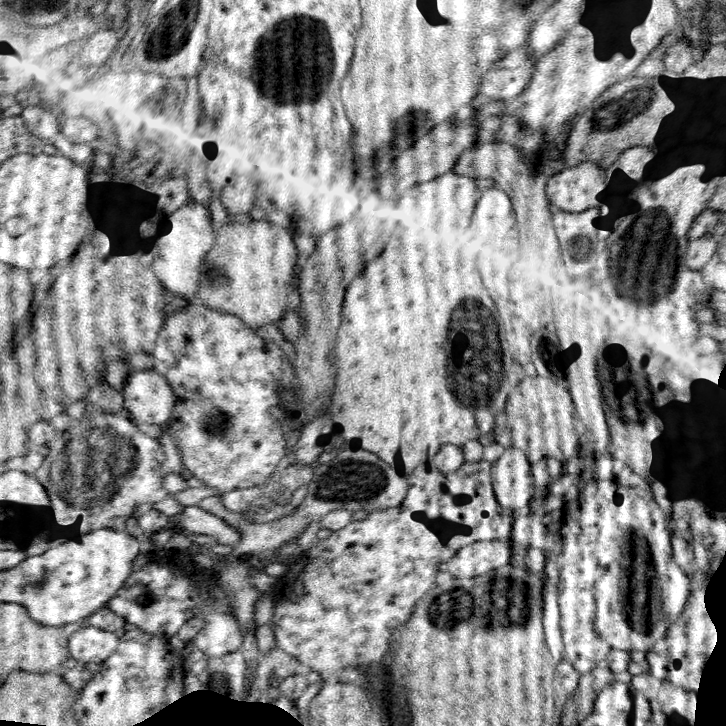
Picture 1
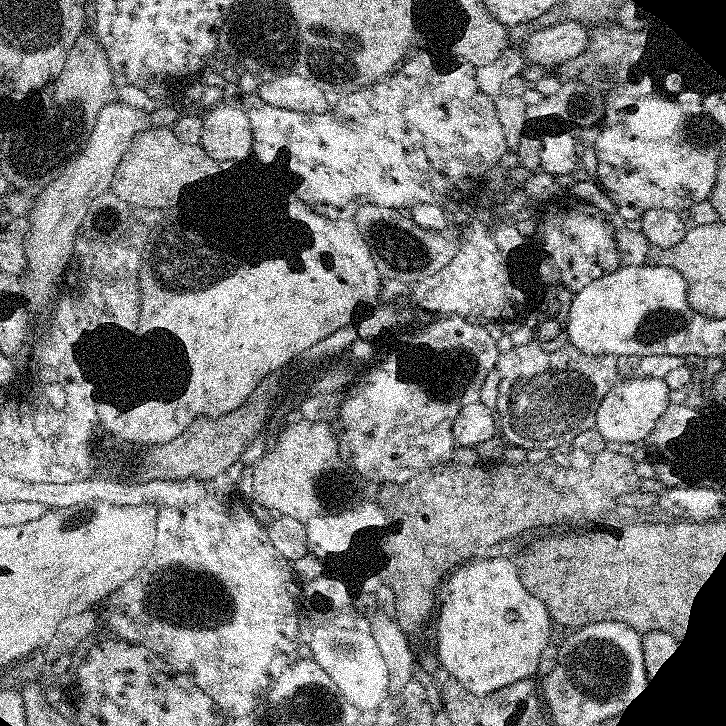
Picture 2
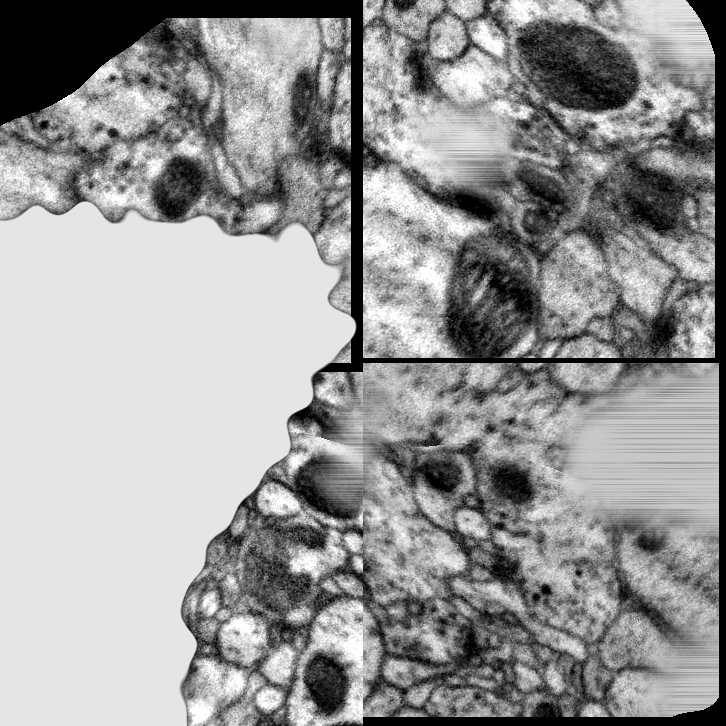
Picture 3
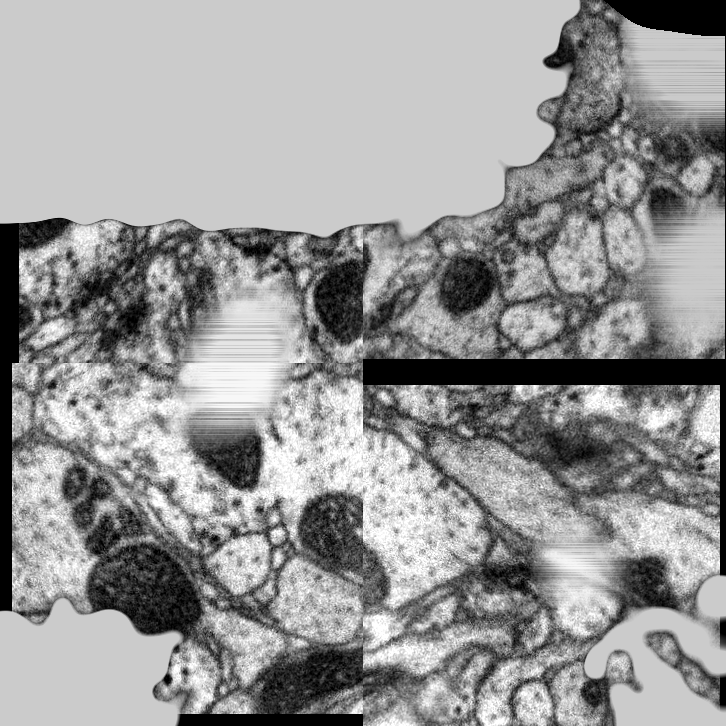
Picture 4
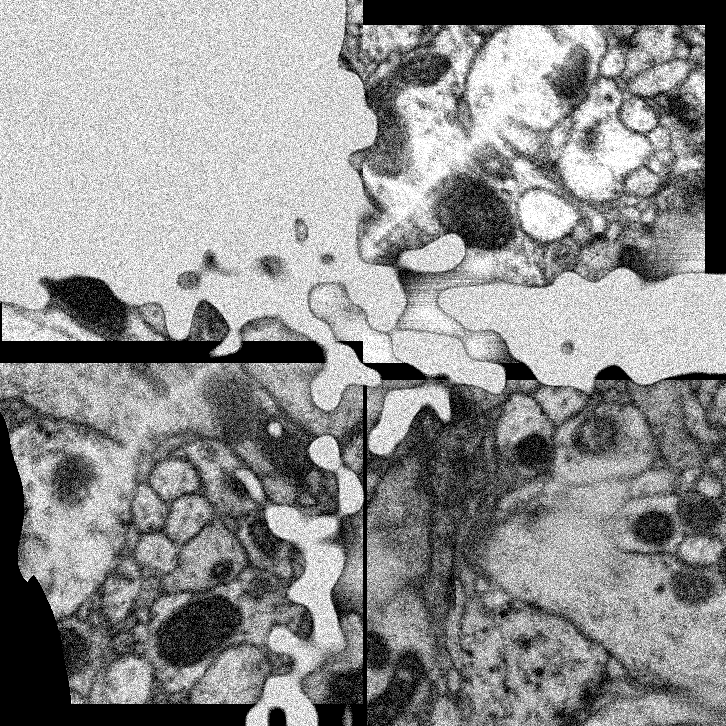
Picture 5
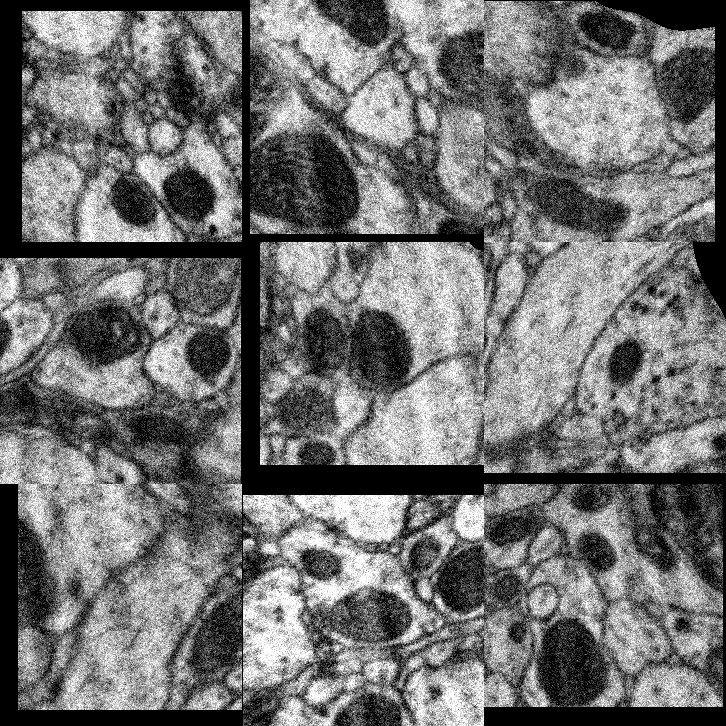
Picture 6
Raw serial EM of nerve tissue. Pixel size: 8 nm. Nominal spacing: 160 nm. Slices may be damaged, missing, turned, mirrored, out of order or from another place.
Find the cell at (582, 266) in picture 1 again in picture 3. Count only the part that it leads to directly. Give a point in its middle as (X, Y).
(462, 83)

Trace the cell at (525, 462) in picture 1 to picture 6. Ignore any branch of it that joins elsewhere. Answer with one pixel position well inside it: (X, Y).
(383, 113)

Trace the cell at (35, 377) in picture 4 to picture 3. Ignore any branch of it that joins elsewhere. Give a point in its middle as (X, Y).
(596, 679)

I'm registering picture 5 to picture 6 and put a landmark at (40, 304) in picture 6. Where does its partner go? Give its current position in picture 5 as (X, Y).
(536, 262)

